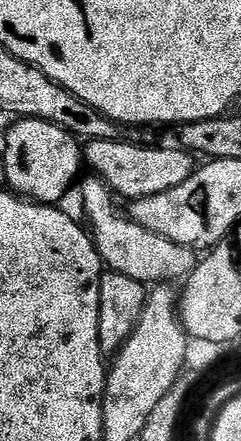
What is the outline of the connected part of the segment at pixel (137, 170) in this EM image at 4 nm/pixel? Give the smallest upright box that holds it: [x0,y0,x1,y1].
[82,140,194,201]

